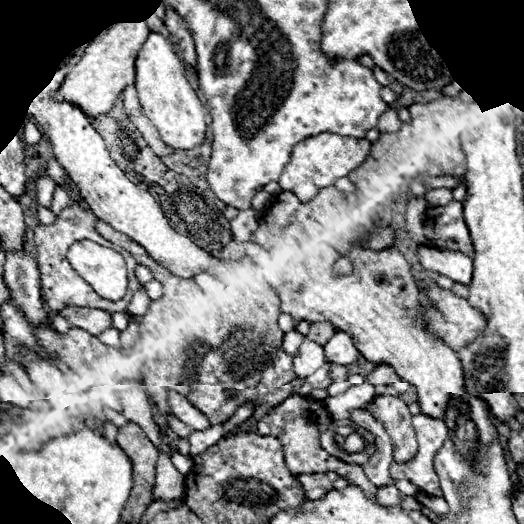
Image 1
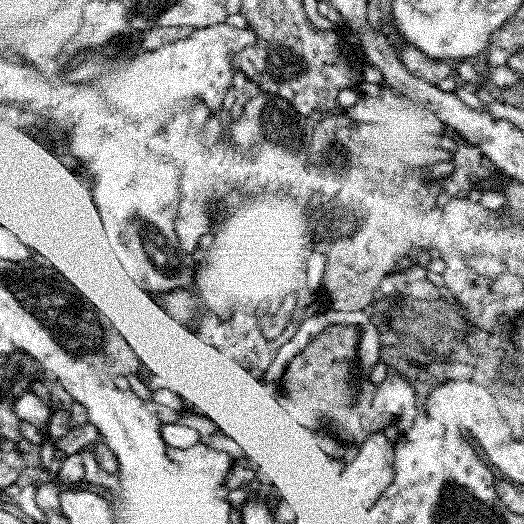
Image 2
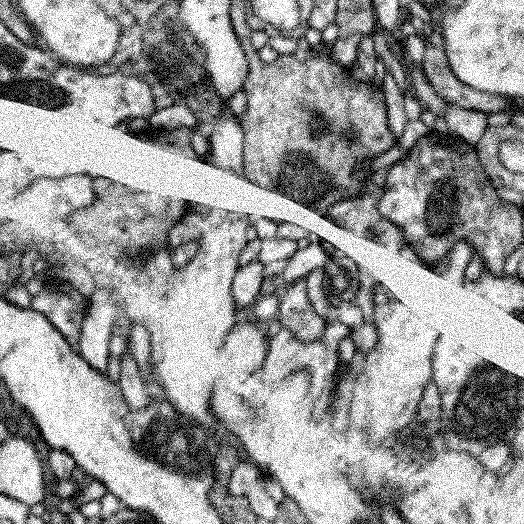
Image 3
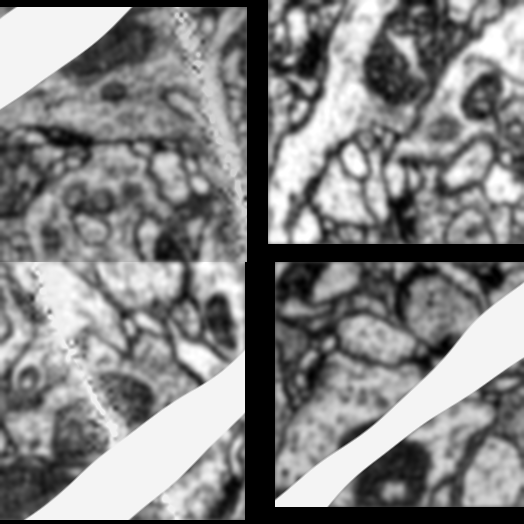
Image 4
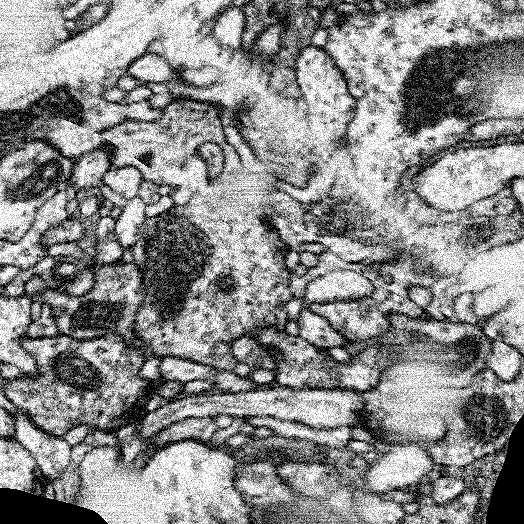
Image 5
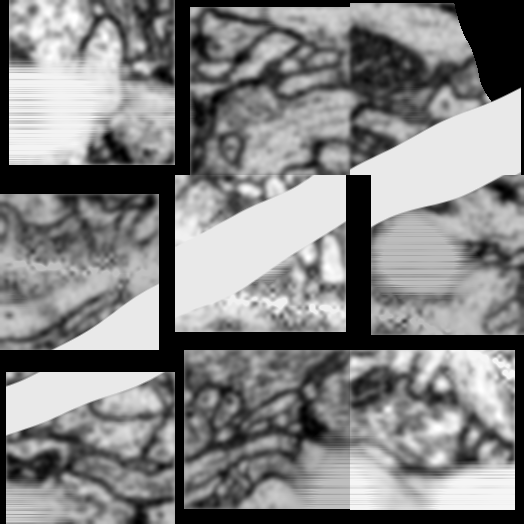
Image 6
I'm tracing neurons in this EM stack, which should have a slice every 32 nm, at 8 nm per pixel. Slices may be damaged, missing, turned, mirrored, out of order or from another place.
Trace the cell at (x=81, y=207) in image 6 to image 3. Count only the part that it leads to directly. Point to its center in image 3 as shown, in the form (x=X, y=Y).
(x=174, y=117)

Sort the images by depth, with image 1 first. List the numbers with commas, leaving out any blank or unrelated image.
1, 3, 6, 5, 2, 4

